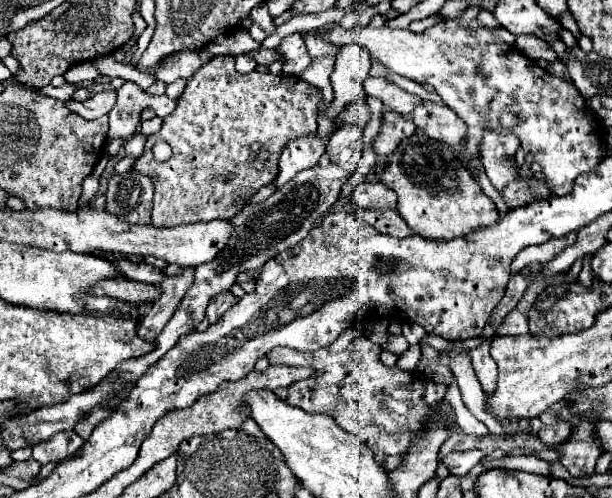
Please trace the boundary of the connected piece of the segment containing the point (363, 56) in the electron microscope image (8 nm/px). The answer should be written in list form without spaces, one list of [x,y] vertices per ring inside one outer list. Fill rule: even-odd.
[[[349,44],[349,48],[341,48],[339,52],[339,58],[335,60],[335,70],[331,74],[331,84],[333,84],[333,92],[335,92],[335,98],[333,102],[327,106],[325,110],[325,118],[331,120],[333,124],[337,124],[341,120],[341,114],[343,110],[353,104],[355,100],[359,98],[365,98],[365,90],[363,90],[363,78],[369,74],[369,68],[371,68],[371,56],[369,52],[365,52],[361,48],[361,44]]]

